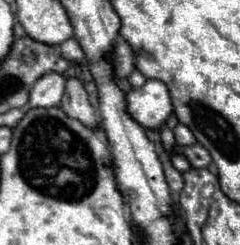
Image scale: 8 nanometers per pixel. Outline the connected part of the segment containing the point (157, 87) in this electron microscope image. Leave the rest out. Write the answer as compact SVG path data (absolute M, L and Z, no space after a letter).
M147 80L141 88L125 94L129 116L143 128L157 130L173 114L167 86L159 80Z

